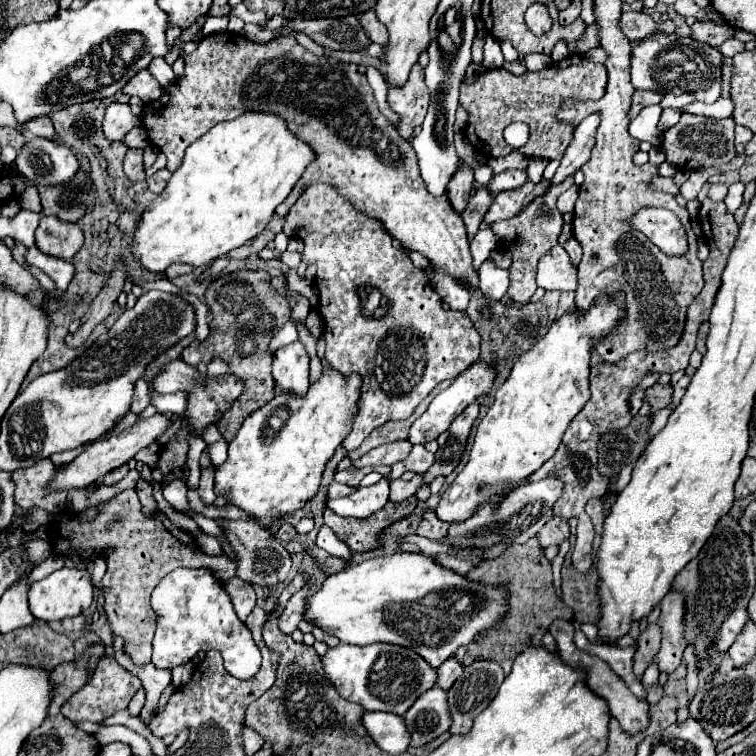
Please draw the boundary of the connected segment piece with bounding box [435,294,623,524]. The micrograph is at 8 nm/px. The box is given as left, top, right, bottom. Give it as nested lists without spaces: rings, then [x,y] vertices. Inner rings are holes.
[[[621,294],[599,298],[589,312],[561,316],[541,342],[519,356],[505,384],[497,388],[493,406],[477,426],[469,462],[441,496],[435,510],[439,520],[449,524],[463,522],[487,502],[497,508],[511,490],[521,486],[555,454],[569,422],[591,396],[591,348],[609,328],[617,326],[621,310]]]

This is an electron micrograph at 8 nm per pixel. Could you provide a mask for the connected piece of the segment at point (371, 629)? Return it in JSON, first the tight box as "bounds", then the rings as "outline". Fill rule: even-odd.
{"bounds":[303,552,505,668],"outline":[[[395,552],[391,556],[377,556],[363,560],[361,564],[351,564],[345,570],[329,576],[321,588],[307,598],[303,618],[313,626],[323,628],[327,634],[339,638],[345,644],[371,644],[371,642],[389,642],[411,648],[421,658],[427,660],[431,668],[441,666],[459,646],[469,644],[481,630],[489,628],[493,620],[505,616],[505,590],[489,588],[483,584],[473,584],[461,574],[451,572],[433,558],[425,554]]]}

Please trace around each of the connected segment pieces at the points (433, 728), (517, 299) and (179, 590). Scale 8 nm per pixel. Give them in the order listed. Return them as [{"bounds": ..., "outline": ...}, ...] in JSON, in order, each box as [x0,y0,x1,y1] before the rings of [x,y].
[{"bounds":[403,686,451,748],"outline":[[[433,686],[429,692],[423,692],[413,702],[409,712],[405,712],[403,720],[411,734],[411,748],[419,748],[447,732],[451,716],[445,700],[445,690]]]},{"bounds":[491,178,573,306],"outline":[[[573,178],[565,180],[565,184],[553,186],[547,194],[533,200],[529,204],[529,208],[525,208],[513,220],[499,220],[497,224],[491,226],[493,232],[503,240],[503,246],[513,254],[513,264],[509,268],[509,280],[511,280],[509,282],[509,298],[517,306],[527,304],[529,298],[533,296],[533,292],[537,290],[537,284],[535,284],[537,262],[541,256],[545,256],[549,252],[549,248],[553,248],[553,244],[557,244],[557,238],[559,238],[561,228],[563,228],[563,216],[557,212],[555,202],[557,202],[559,194],[563,194],[571,186],[573,186]]]},{"bounds":[151,568,261,680],"outline":[[[205,568],[169,572],[151,594],[151,608],[157,614],[157,632],[153,640],[153,666],[173,670],[187,664],[201,650],[219,650],[225,668],[231,676],[249,680],[261,666],[261,652],[255,646],[251,632],[233,612],[229,594],[223,592],[221,582]]]}]

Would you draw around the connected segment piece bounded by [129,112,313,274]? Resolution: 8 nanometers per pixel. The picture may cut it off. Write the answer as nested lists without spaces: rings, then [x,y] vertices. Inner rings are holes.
[[[245,112],[239,120],[229,120],[213,126],[197,142],[193,142],[179,168],[173,172],[165,190],[145,208],[137,220],[133,240],[129,244],[133,258],[147,272],[165,272],[169,264],[189,264],[193,268],[205,266],[233,248],[243,246],[255,238],[269,224],[275,208],[287,198],[291,188],[301,178],[313,152],[307,144],[301,144],[287,128],[285,120],[277,114]]]

